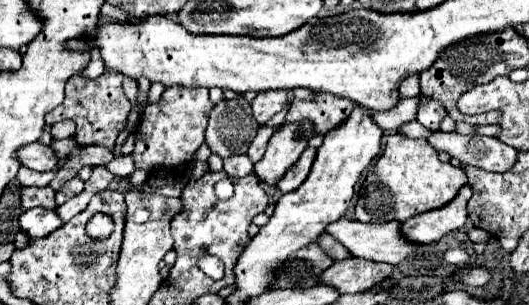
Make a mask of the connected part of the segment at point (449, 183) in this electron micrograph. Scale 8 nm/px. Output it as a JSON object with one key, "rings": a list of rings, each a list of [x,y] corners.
{"rings":[[[392,133],[386,139],[384,153],[374,165],[378,179],[366,179],[356,203],[356,219],[362,223],[384,223],[384,221],[406,221],[418,213],[438,209],[452,201],[458,189],[466,183],[462,167],[442,163],[438,153],[428,145],[426,139],[408,139],[400,133]]]}

